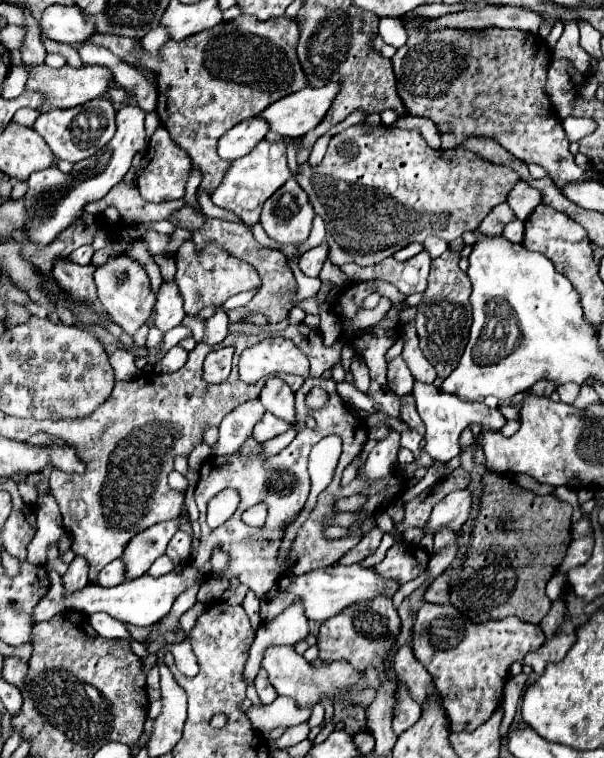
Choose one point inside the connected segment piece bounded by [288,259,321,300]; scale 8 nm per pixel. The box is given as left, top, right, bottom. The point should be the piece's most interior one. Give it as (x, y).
(308, 287)

